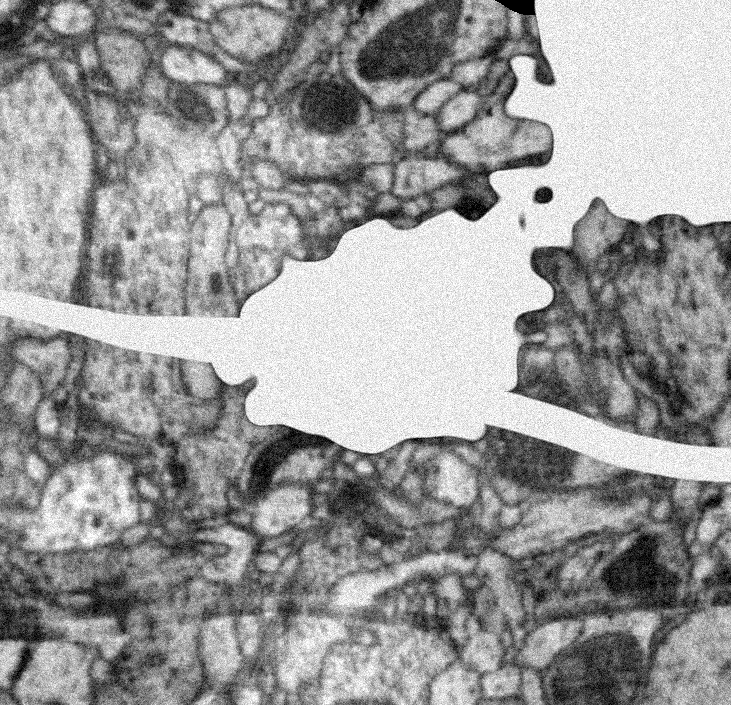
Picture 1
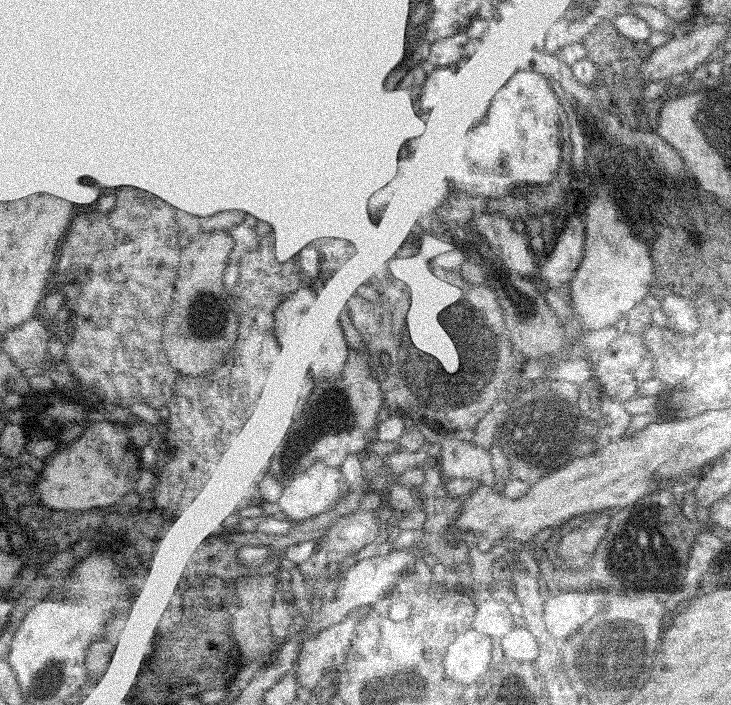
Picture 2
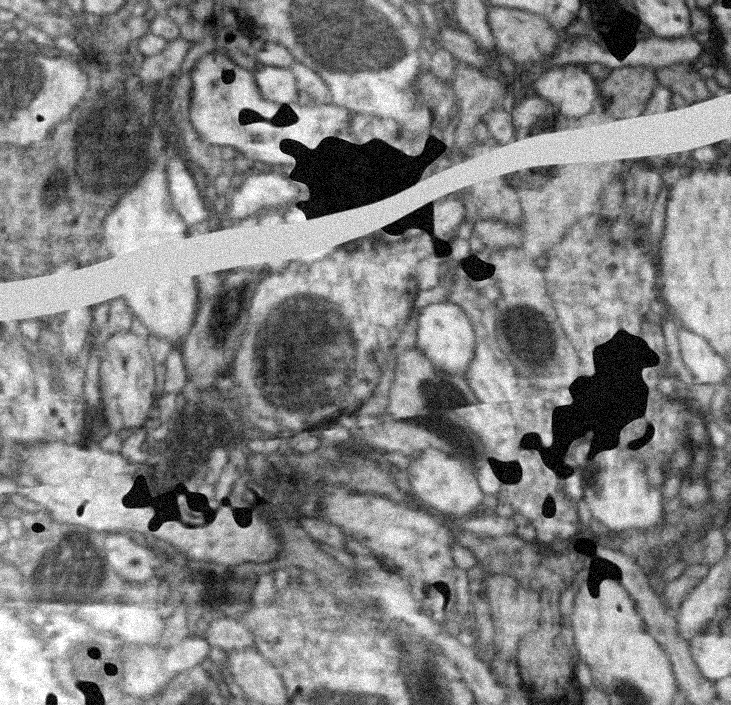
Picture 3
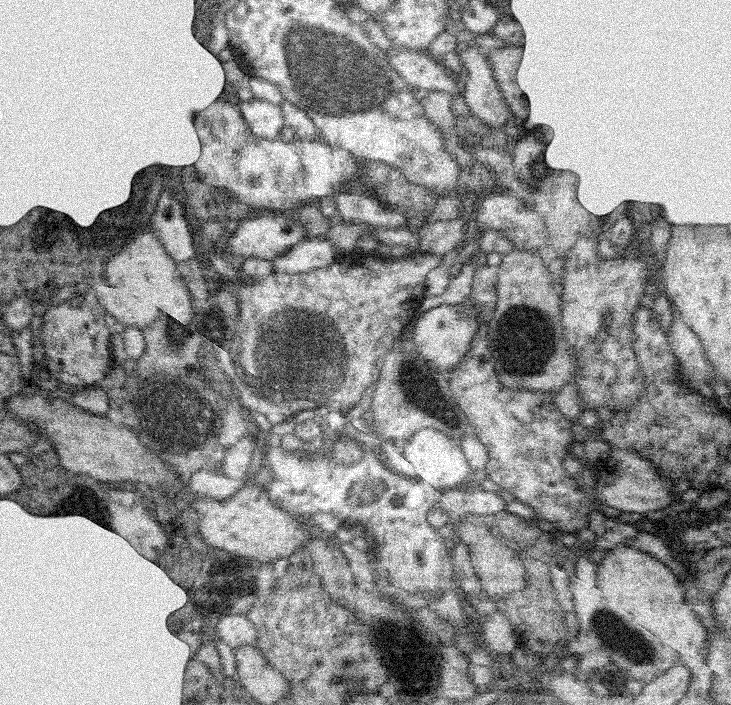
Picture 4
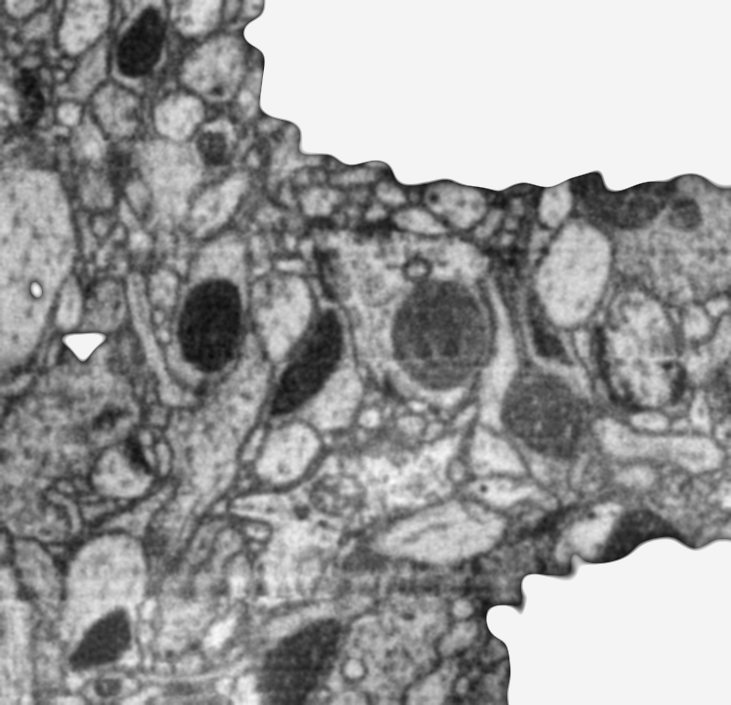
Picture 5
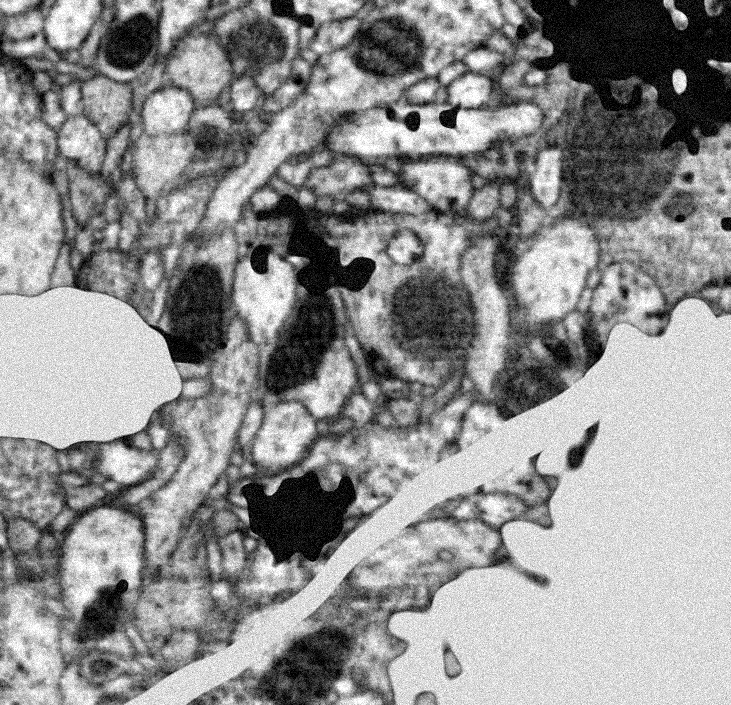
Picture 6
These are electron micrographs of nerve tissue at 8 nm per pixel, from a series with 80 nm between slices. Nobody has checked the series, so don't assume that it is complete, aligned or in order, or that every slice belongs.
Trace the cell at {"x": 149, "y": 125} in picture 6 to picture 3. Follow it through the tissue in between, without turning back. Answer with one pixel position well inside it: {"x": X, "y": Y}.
{"x": 571, "y": 91}

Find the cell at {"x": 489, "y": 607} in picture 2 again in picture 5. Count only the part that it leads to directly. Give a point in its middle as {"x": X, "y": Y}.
{"x": 456, "y": 642}

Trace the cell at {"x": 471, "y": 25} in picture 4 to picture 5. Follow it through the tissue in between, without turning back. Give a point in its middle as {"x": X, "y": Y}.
{"x": 257, "y": 0}

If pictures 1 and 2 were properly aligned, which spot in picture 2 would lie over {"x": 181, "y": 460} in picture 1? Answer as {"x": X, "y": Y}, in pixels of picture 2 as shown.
{"x": 175, "y": 431}

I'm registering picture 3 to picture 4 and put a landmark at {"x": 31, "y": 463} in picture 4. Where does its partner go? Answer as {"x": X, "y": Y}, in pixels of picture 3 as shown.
{"x": 29, "y": 517}

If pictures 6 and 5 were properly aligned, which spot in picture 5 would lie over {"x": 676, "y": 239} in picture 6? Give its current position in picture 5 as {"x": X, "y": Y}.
{"x": 683, "y": 249}

